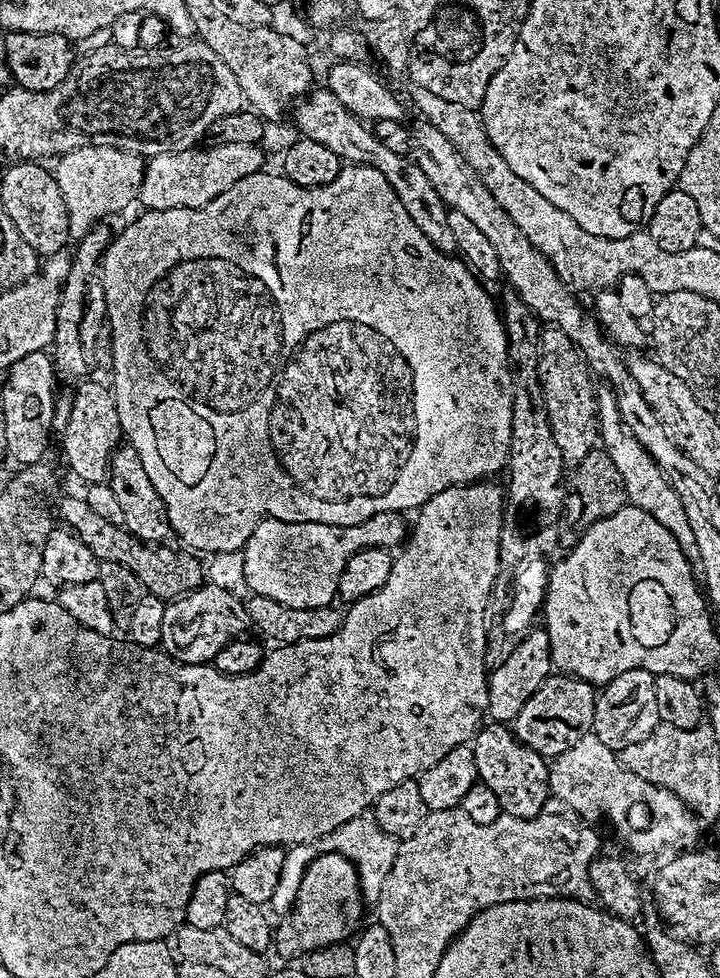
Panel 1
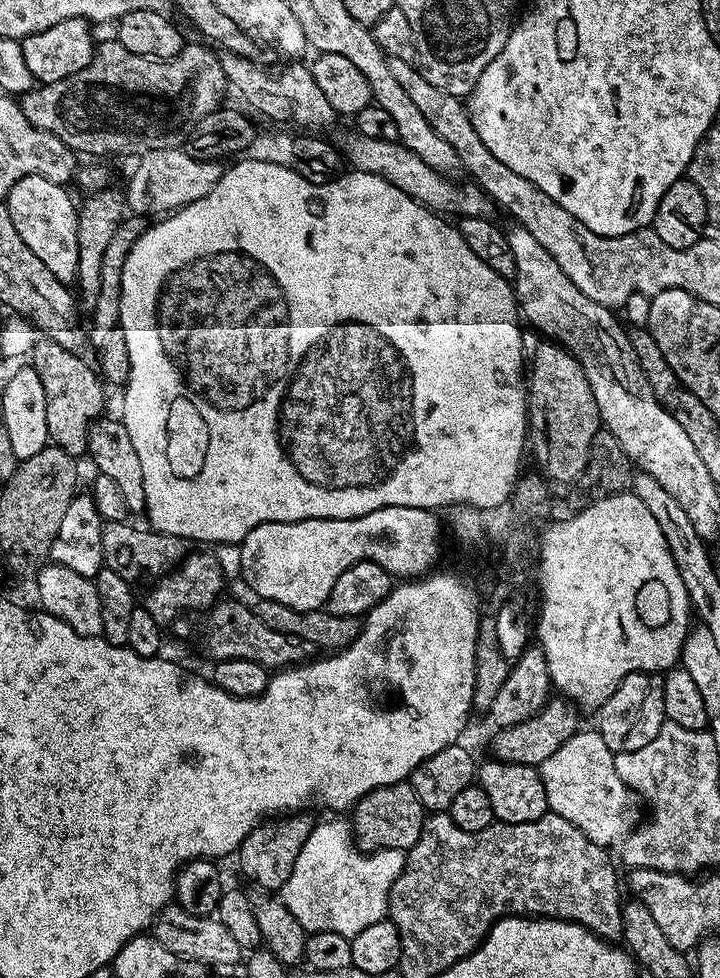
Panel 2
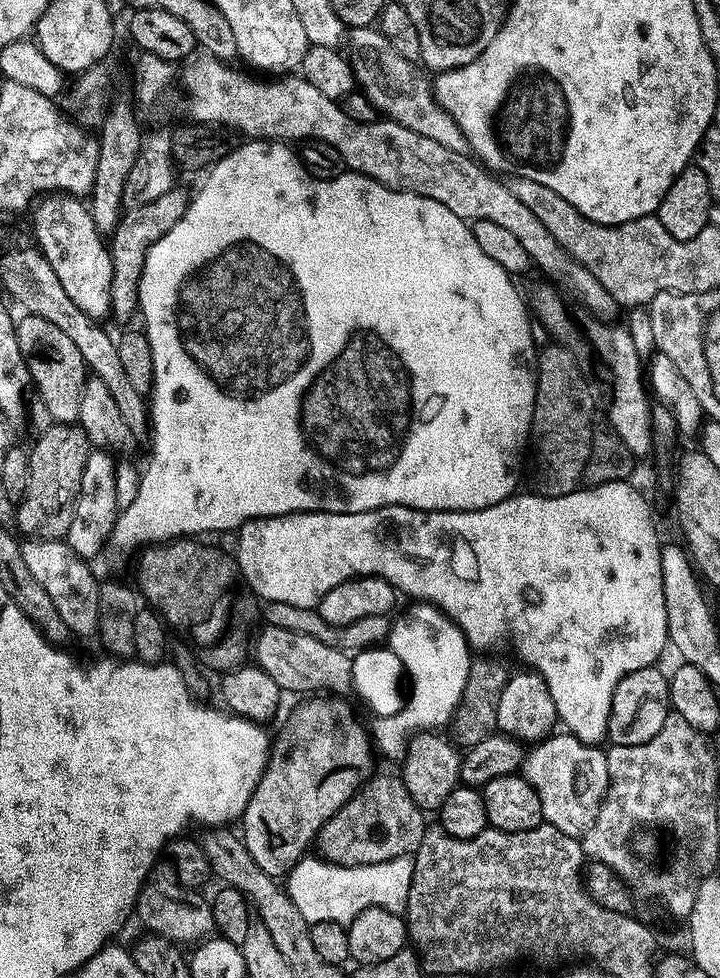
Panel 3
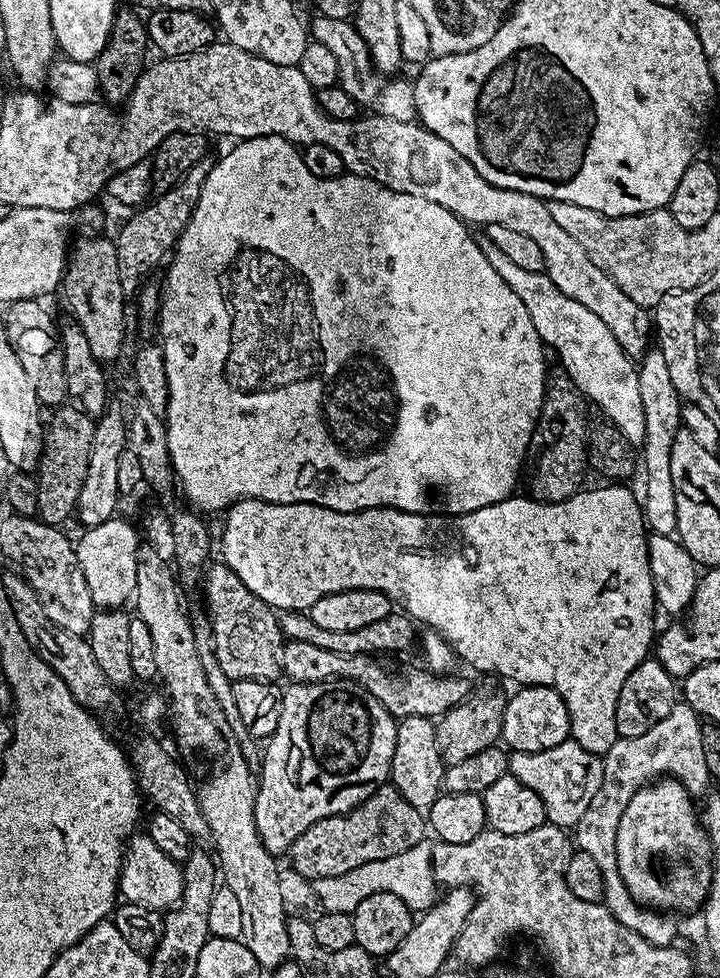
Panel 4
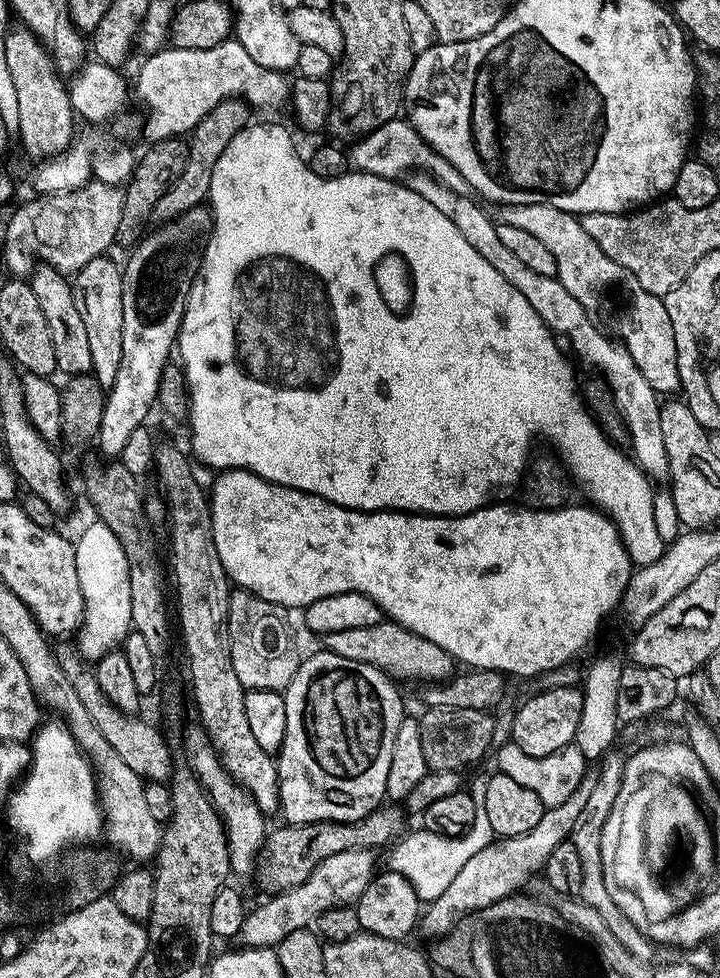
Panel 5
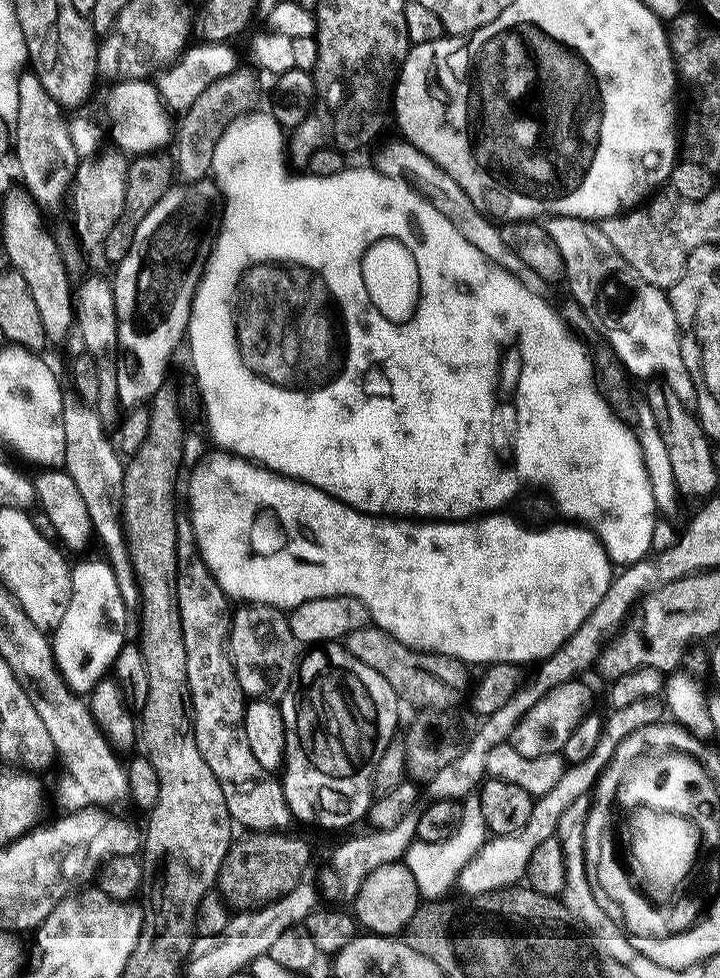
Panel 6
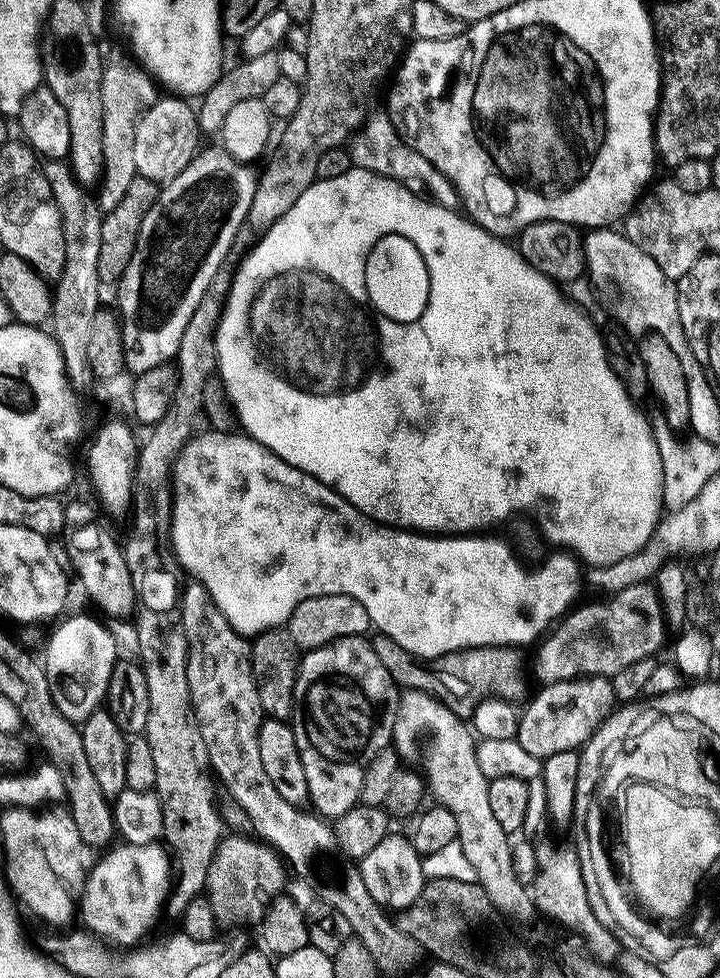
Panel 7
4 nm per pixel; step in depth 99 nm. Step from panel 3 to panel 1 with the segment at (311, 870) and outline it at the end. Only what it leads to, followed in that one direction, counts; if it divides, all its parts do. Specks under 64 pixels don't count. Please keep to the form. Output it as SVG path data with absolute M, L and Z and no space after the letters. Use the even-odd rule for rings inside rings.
M371 811L358 814L358 818L350 818L338 830L326 834L309 844L293 844L285 851L282 862L282 874L278 878L278 887L274 889L274 894L270 901L270 908L273 913L287 914L291 912L294 902L298 898L298 886L302 882L302 874L306 874L306 866L316 856L323 855L324 852L337 852L344 856L356 868L356 873L360 879L360 893L365 901L374 902L378 894L382 894L382 886L386 883L386 874L390 874L390 866L394 866L394 858L398 858L400 841L395 840L382 826L378 826L375 815Z

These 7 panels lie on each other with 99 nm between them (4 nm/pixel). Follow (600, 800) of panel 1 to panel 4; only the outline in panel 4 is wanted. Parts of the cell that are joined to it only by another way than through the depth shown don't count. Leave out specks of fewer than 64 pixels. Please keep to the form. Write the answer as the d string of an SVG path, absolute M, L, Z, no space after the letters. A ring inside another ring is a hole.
M569 738L550 750L512 752L508 758L508 770L510 775L518 778L518 782L530 786L530 790L542 798L547 823L572 830L582 814L586 814L586 806L590 806L598 791L603 762L601 757L595 756L590 750L582 750L582 746Z

